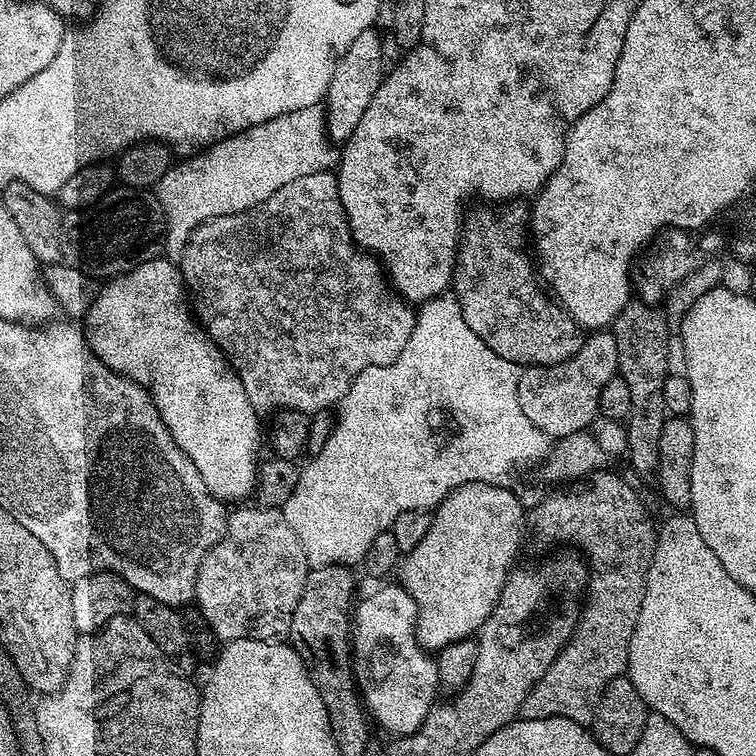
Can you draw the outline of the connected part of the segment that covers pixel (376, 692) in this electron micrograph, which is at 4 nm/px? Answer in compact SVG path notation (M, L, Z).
M396 582L378 589L354 608L350 655L354 661L358 691L371 719L375 723L377 720L386 731L396 732L392 734L397 737L419 730L437 703L436 692L441 691L435 659L416 637L417 619L416 600Z

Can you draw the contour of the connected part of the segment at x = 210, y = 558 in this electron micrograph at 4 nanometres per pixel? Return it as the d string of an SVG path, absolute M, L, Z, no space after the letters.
M240 506L228 513L228 525L224 536L202 558L196 579L195 607L205 615L213 634L221 641L229 640L271 640L287 637L298 598L306 586L310 565L298 542L298 534L290 530L283 511L275 508Z

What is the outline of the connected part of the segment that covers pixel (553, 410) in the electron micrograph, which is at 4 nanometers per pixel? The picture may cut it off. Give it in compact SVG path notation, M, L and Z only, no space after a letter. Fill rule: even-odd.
M596 330L585 339L574 358L566 358L566 362L550 366L527 365L518 378L518 402L522 406L522 414L526 414L526 418L530 418L530 422L534 422L545 436L569 436L585 431L588 423L597 419L602 388L617 376L618 342L611 331Z

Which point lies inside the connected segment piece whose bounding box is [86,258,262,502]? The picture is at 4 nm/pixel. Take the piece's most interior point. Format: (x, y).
(141, 325)

